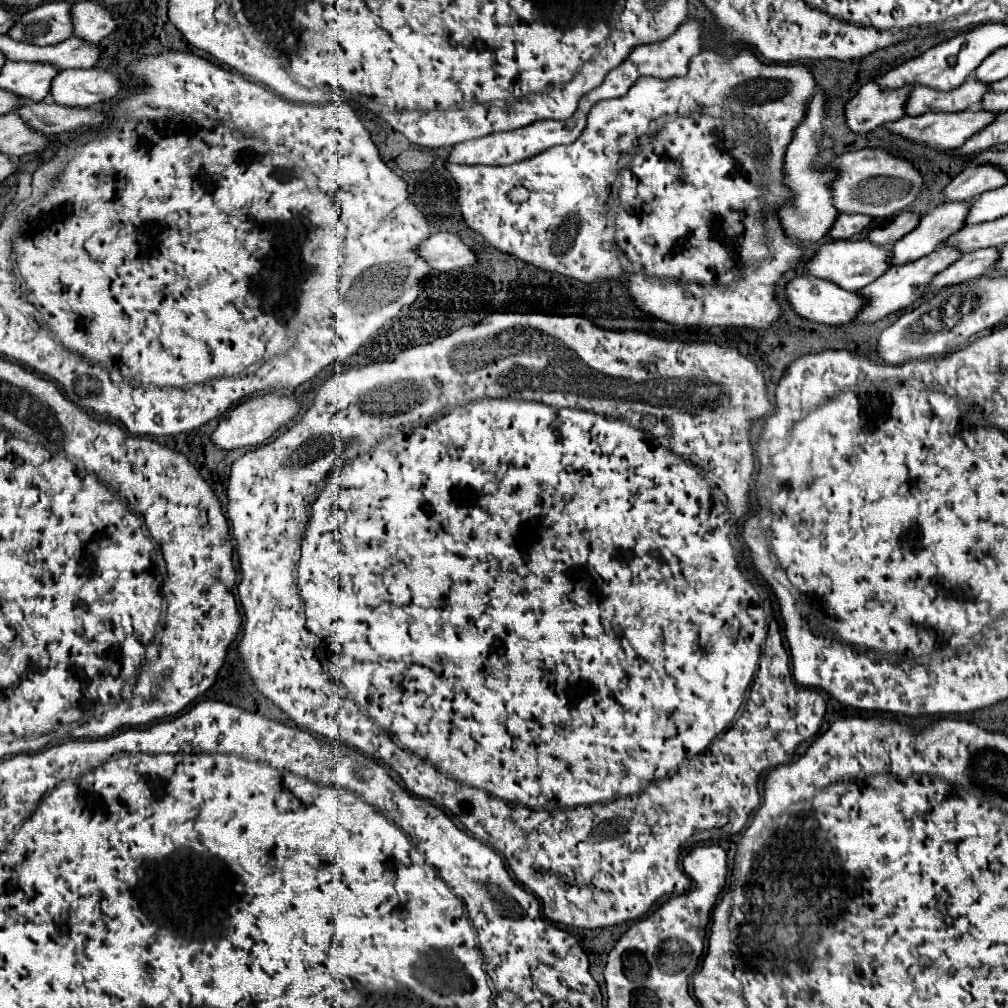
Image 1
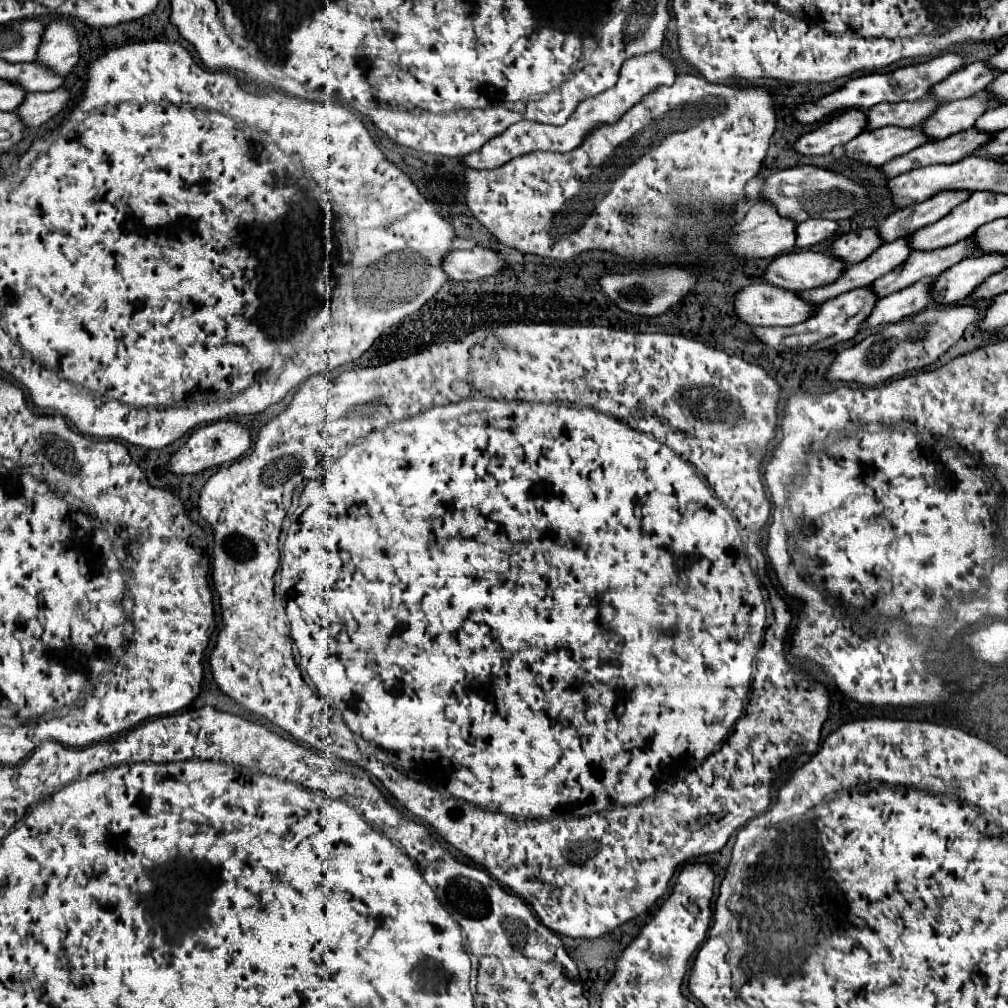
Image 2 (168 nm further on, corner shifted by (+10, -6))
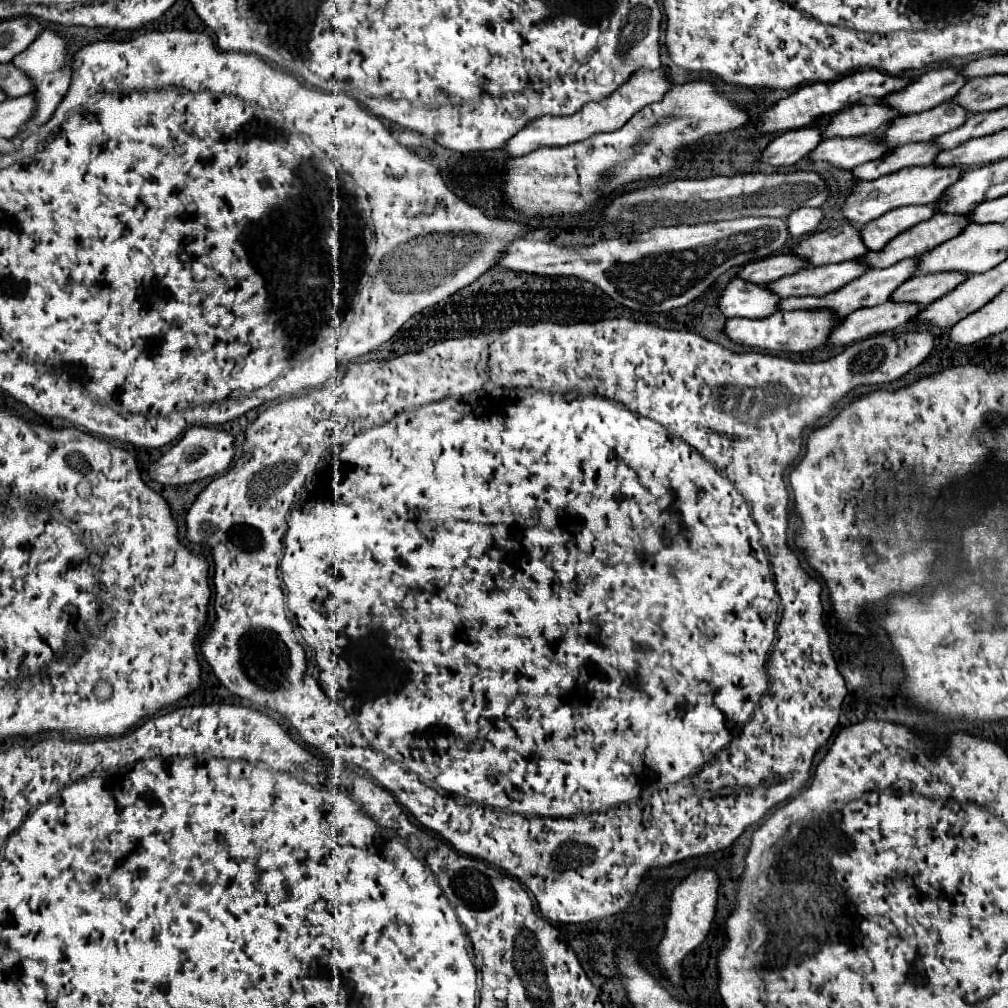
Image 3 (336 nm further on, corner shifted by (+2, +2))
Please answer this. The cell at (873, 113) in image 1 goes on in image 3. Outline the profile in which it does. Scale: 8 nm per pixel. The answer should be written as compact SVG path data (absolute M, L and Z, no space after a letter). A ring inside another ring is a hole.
M800 127L786 131L776 137L762 153L762 163L774 167L790 167L798 159L806 157L822 143L822 129L818 127Z

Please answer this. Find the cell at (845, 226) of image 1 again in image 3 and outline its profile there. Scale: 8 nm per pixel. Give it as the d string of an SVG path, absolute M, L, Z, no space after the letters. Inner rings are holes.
M802 207L796 209L790 217L788 217L788 231L792 237L802 237L802 235L810 235L816 231L816 227L820 225L824 213L820 209L812 209L812 207Z

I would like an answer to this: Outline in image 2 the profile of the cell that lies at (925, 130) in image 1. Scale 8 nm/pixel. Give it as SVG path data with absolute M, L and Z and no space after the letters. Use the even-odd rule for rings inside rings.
M880 127L876 131L864 131L852 141L848 141L844 145L844 155L848 159L878 167L924 143L926 143L926 137L918 133L918 127L914 129Z

